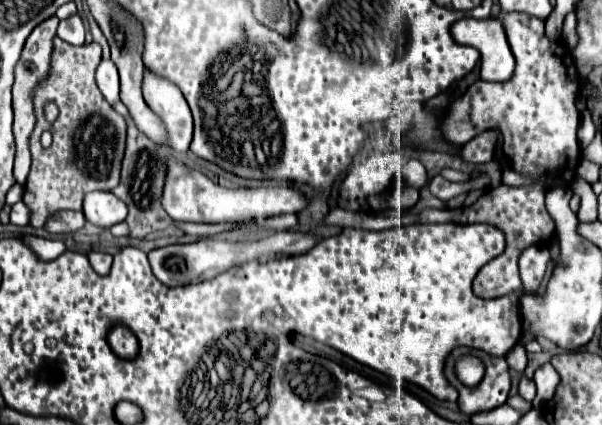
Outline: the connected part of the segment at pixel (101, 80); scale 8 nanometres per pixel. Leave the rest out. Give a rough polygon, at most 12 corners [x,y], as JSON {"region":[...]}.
{"region":[[101,59],[95,79],[103,97],[119,101],[119,75],[111,59]]}

